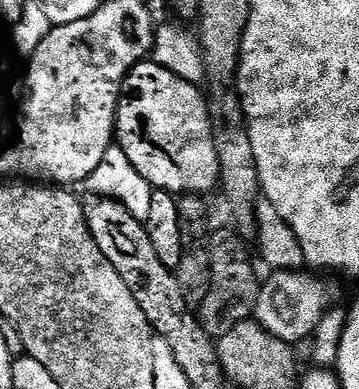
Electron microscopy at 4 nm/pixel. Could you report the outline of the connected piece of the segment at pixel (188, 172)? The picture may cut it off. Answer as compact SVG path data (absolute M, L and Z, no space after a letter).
M142 61L125 76L121 97L117 100L115 139L134 169L156 190L204 196L212 187L218 186L221 177L219 157L215 157L213 126L209 120L206 96L198 84L187 82L158 63Z

